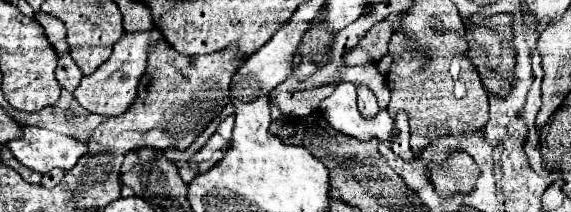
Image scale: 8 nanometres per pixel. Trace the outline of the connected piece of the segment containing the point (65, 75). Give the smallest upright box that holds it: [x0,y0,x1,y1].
[57,55,81,91]

